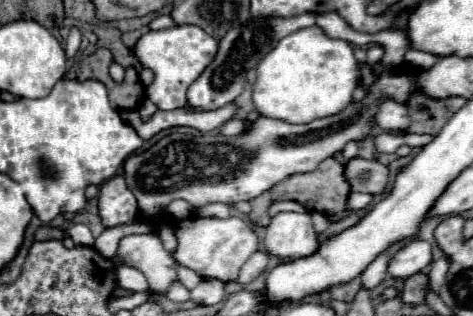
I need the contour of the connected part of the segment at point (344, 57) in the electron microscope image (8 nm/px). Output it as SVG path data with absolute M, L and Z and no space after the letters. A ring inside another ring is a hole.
M318 25L286 35L274 51L268 51L256 67L254 107L260 115L288 123L310 123L340 113L350 101L358 81L358 63L352 45L328 37Z

